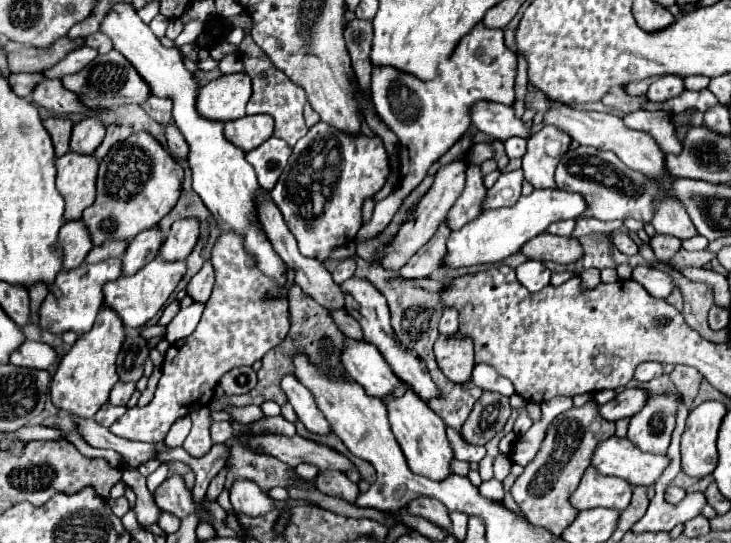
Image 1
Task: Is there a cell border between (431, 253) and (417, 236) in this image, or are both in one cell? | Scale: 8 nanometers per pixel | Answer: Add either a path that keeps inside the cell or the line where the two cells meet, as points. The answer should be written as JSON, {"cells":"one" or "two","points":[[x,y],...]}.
{"cells":"two","points":[[405,265],[418,250],[421,250],[427,243],[430,243],[430,240],[433,240],[433,237],[437,235],[438,228],[443,224]]}

